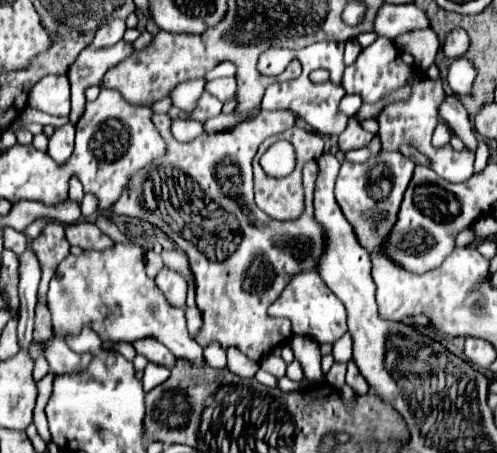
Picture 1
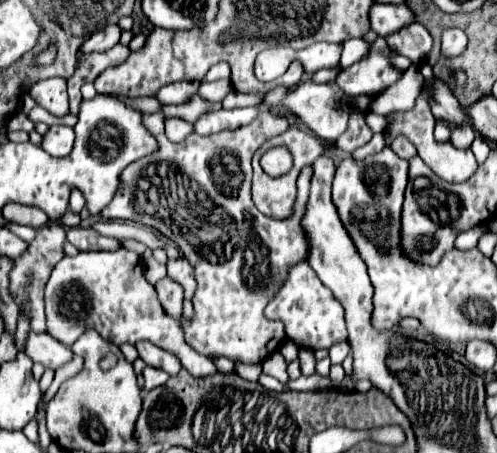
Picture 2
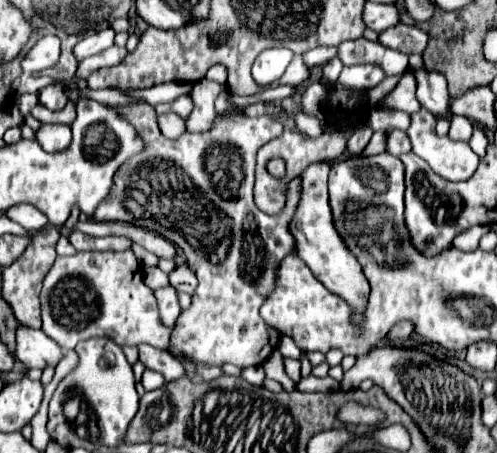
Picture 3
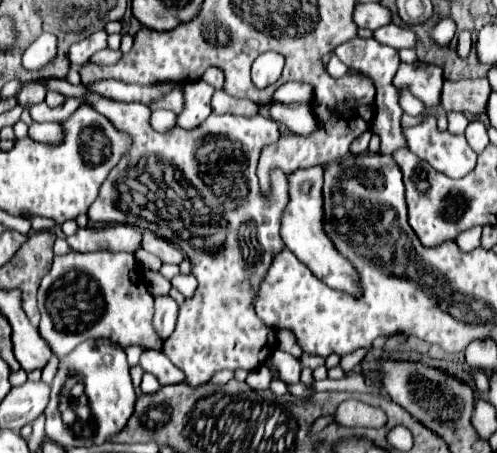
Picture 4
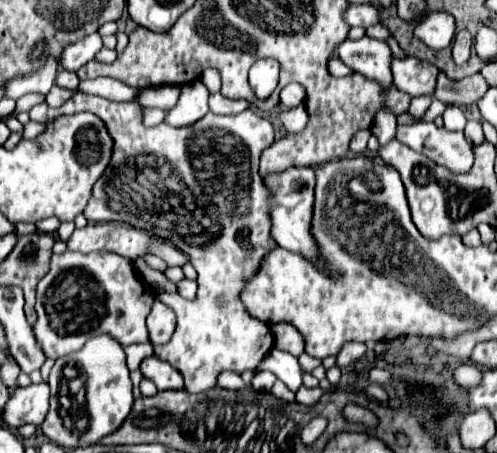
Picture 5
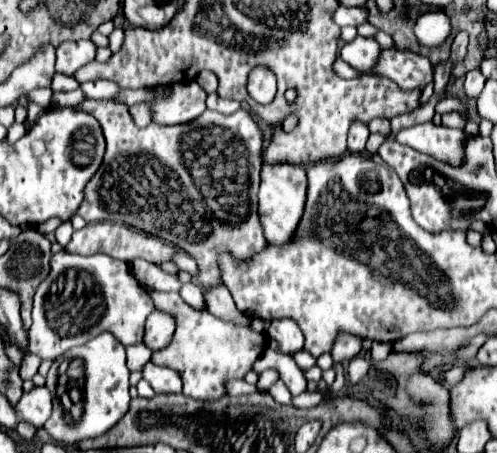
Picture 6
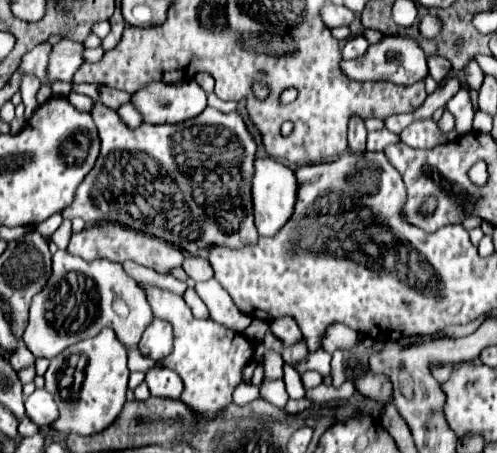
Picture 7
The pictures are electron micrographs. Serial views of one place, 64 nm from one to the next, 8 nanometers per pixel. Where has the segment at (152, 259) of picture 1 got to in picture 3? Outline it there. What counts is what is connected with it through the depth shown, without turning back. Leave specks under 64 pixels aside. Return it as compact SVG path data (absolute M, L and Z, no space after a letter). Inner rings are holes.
M158 266L146 270L146 284L148 284L148 288L152 288L152 290L158 290L158 288L166 288L166 286L170 286L168 276L166 276Z

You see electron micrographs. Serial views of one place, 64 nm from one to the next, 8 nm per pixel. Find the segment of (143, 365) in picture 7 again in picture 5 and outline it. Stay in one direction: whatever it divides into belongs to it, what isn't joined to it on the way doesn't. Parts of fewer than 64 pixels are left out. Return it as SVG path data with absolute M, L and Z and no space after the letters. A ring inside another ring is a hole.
M132 344L124 348L126 356L128 356L128 368L130 370L138 370L140 362L148 356L152 356L152 344Z

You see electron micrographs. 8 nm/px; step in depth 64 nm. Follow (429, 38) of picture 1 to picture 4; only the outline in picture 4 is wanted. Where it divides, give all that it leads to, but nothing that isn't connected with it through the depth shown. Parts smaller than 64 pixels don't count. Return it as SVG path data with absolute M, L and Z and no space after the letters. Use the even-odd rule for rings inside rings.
M388 24L388 26L374 30L372 36L378 42L384 42L384 44L394 46L394 48L414 48L414 44L416 44L416 34L412 30L398 28L394 24Z

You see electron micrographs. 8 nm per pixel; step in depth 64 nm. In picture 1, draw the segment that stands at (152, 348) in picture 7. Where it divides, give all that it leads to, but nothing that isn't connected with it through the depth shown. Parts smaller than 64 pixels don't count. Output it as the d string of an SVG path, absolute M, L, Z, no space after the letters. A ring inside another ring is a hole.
M162 268L160 274L156 276L156 286L164 292L164 298L168 300L168 304L176 304L176 308L184 308L186 280L180 274L168 268Z

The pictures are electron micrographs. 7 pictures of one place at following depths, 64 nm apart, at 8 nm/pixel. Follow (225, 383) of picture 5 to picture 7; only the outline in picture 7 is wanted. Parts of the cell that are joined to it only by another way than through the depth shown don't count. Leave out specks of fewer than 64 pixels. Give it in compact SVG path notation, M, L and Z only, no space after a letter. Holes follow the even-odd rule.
M240 384L234 390L234 404L236 406L246 406L256 398L258 398L258 386L254 386L254 384Z

